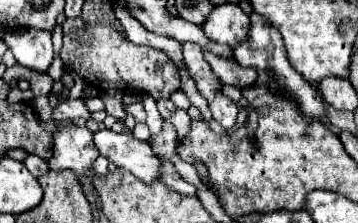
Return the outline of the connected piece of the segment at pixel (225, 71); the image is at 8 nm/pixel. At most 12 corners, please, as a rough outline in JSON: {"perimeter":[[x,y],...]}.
{"perimeter":[[203,51],[213,73],[239,89],[257,83],[251,67]]}

